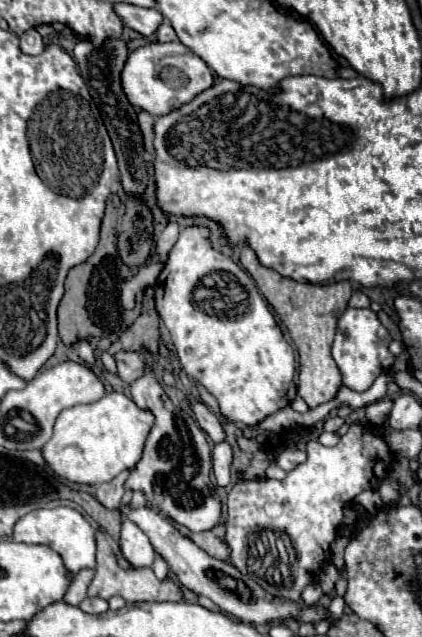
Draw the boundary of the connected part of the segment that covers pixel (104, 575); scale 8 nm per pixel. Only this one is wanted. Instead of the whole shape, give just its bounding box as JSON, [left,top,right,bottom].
[87,531,183,603]

